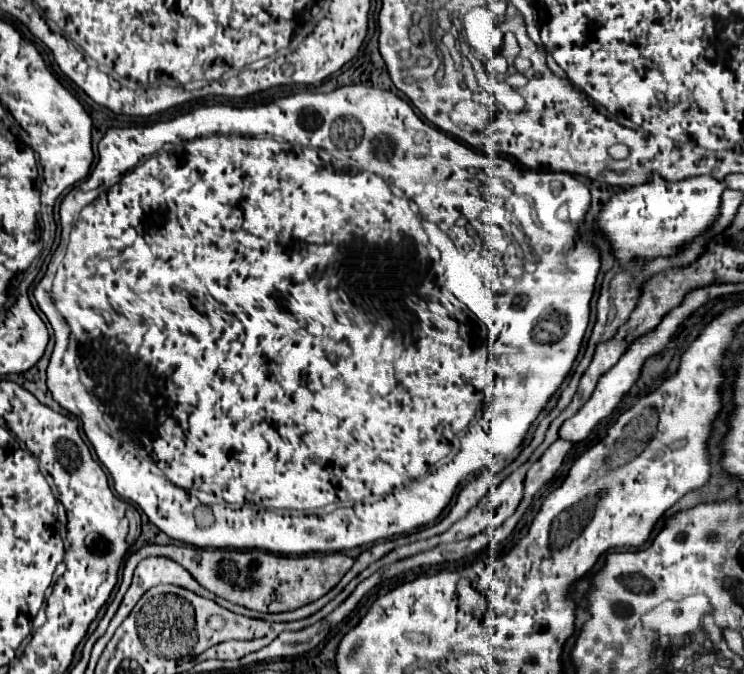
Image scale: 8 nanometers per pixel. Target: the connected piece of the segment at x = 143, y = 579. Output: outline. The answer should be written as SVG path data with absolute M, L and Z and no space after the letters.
M146 557L146 559L142 559L138 563L138 567L134 571L134 577L132 577L132 585L128 587L128 591L126 591L122 603L120 603L120 609L116 611L116 615L114 615L110 627L108 627L108 633L102 637L100 643L108 641L112 637L112 633L118 629L118 625L128 617L128 613L136 605L136 601L150 587L164 585L164 583L184 587L188 591L194 591L200 597L206 597L206 599L214 601L214 595L208 593L202 585L196 585L196 579L186 569L180 569L180 565L176 561L172 561L168 557Z

